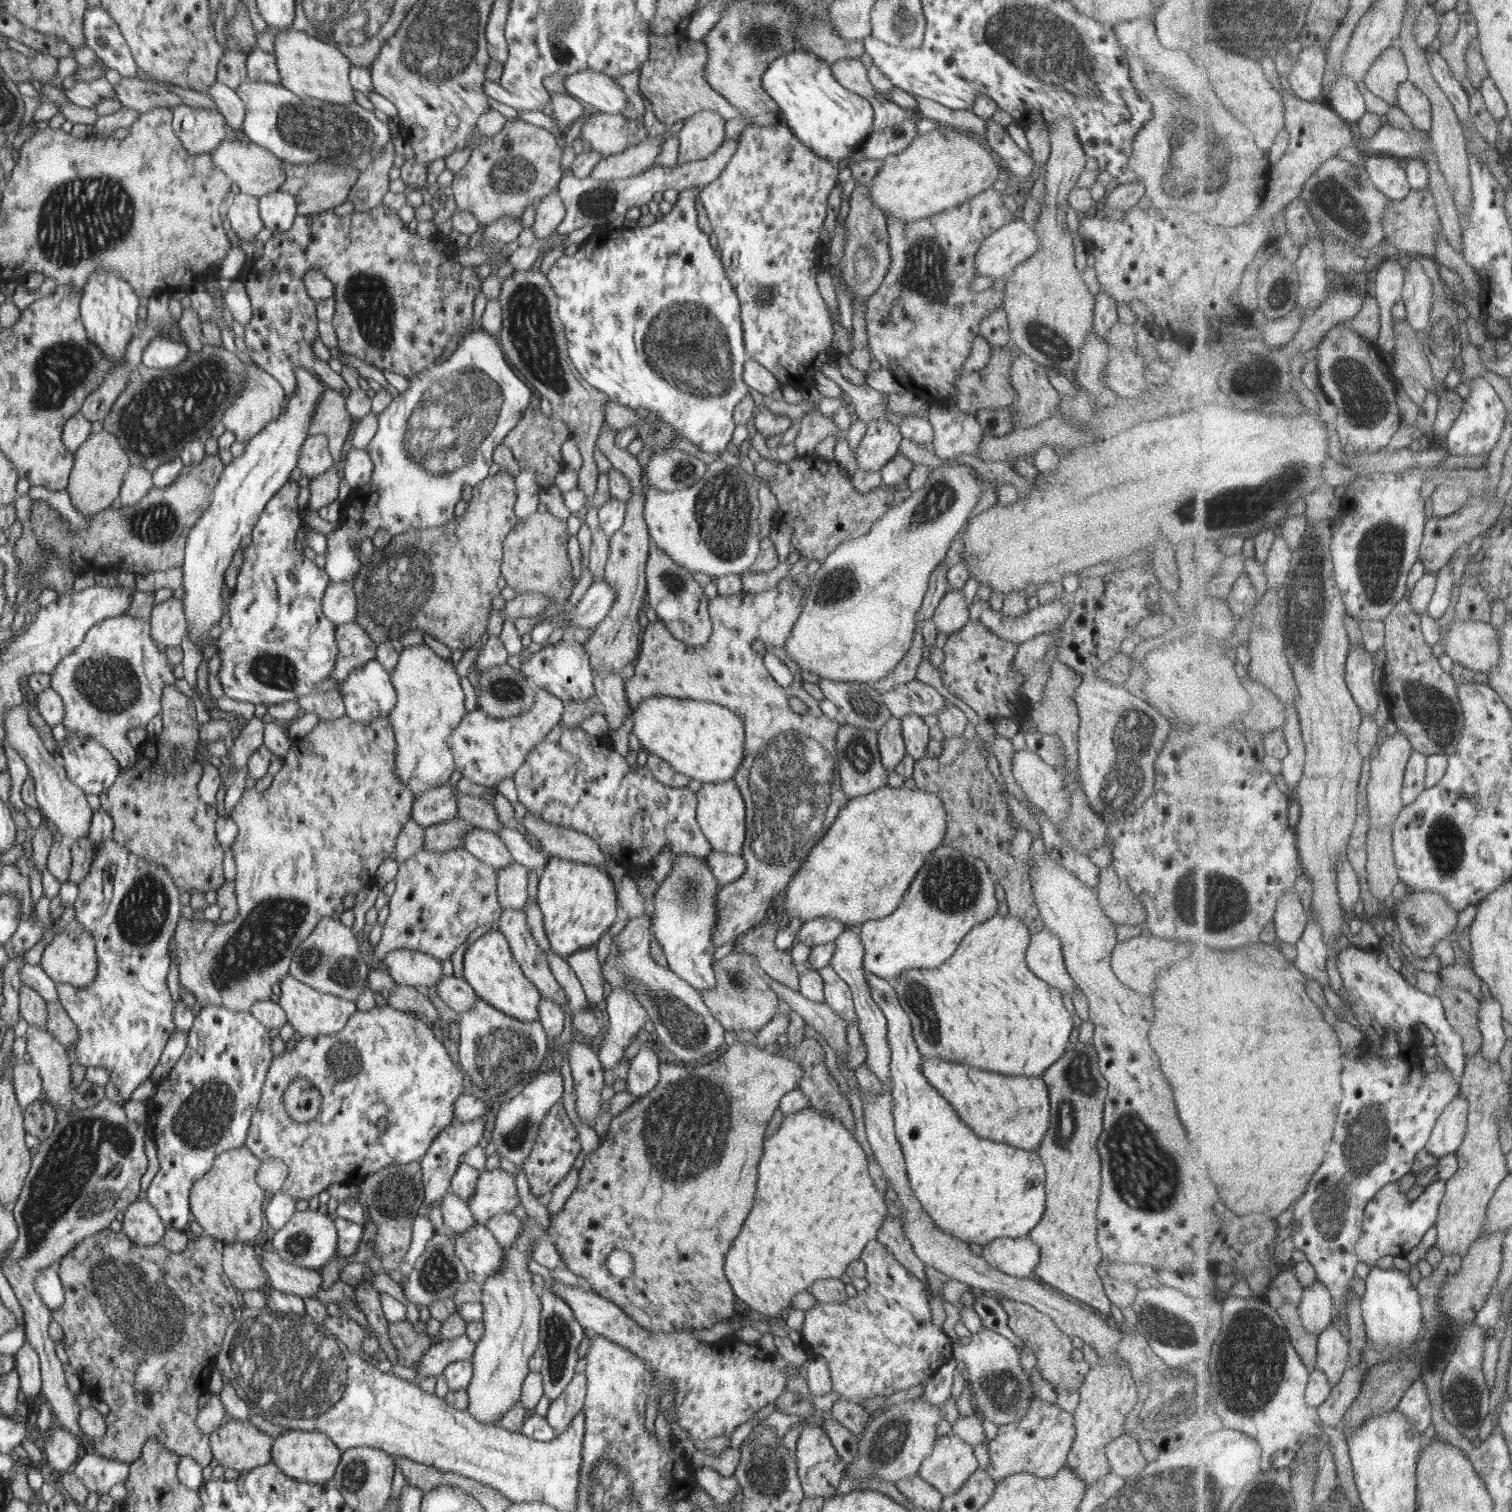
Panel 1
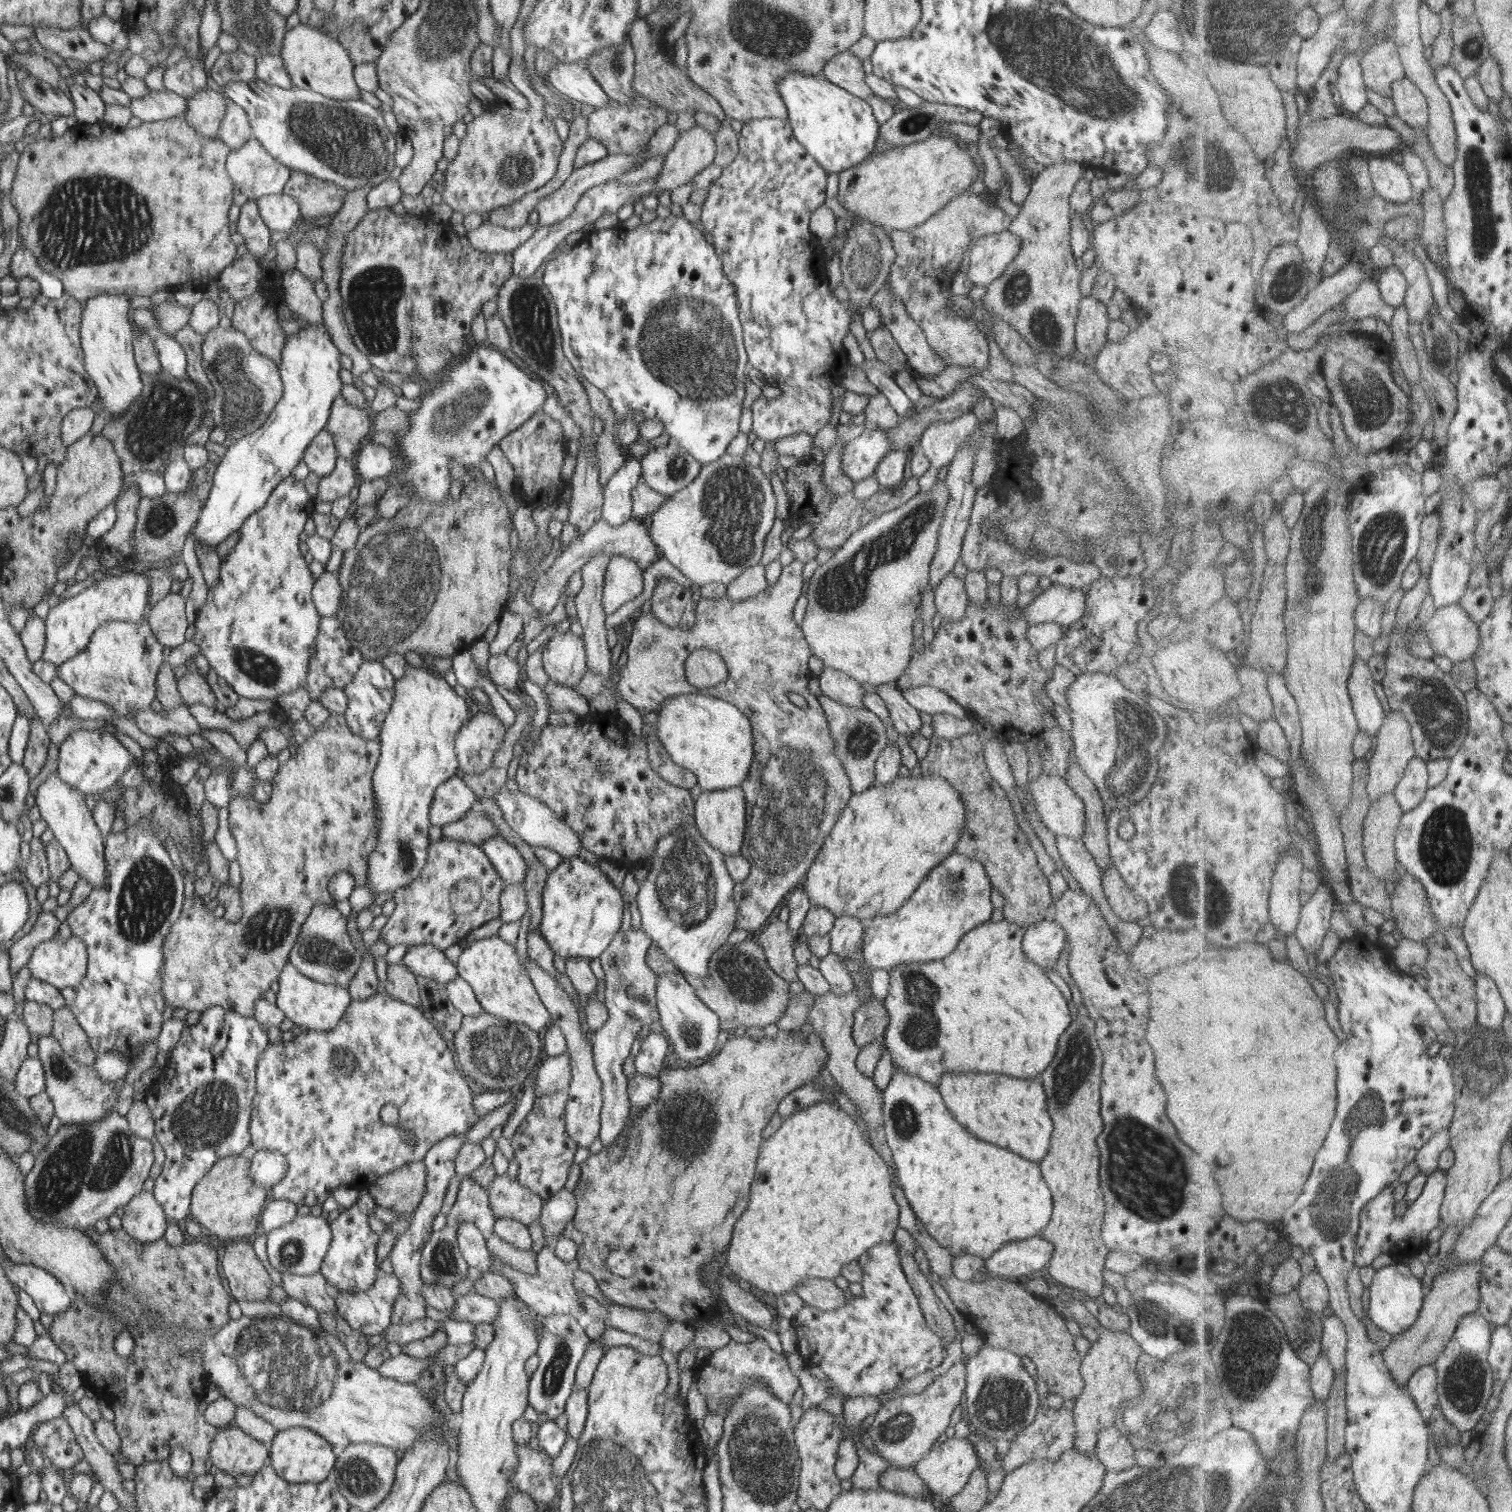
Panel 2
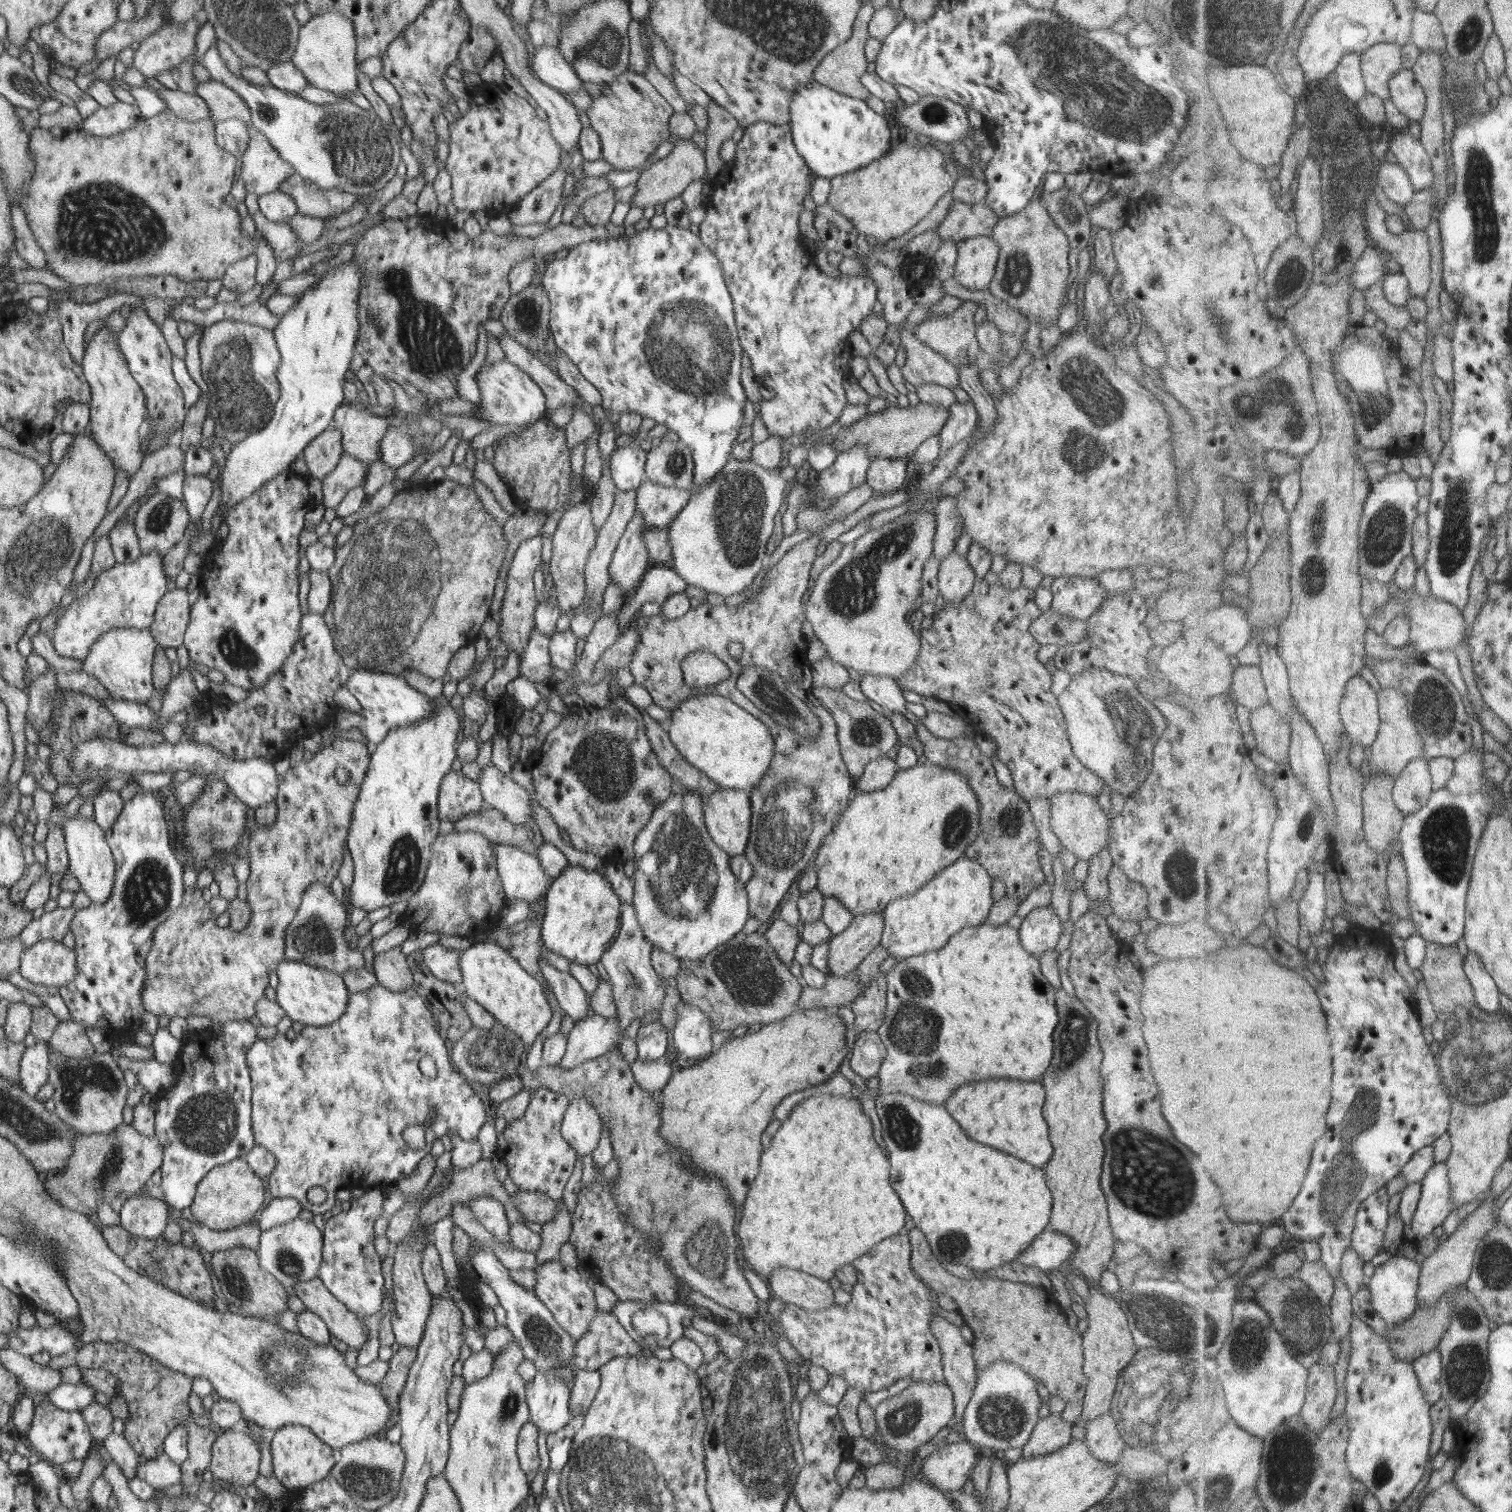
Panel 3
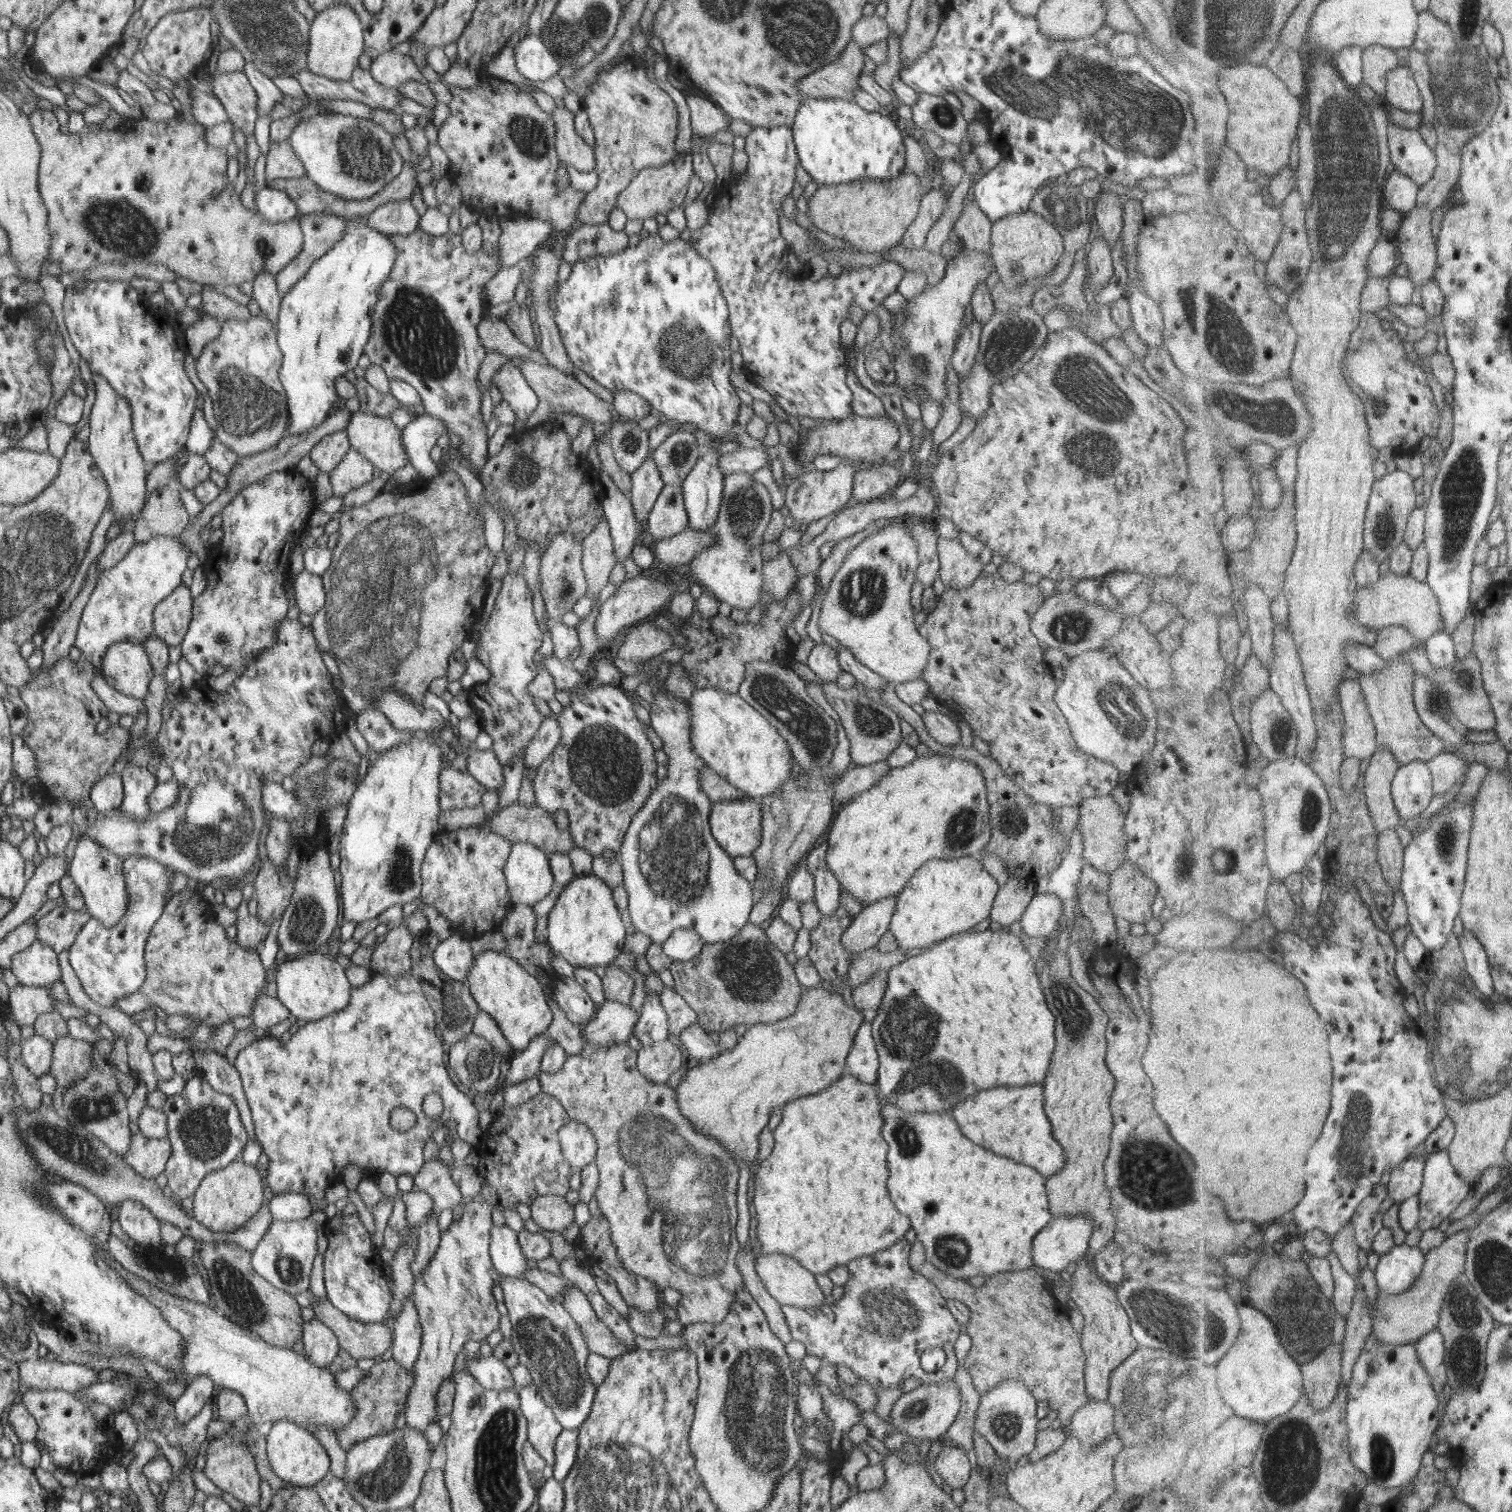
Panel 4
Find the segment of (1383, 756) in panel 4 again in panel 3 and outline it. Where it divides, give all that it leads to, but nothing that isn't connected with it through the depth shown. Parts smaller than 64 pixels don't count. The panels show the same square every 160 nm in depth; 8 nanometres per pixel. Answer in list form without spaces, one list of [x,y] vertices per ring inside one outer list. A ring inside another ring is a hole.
[[[1392,775],[1372,776],[1364,791],[1367,841],[1379,853],[1392,848],[1408,819],[1393,798],[1396,780]]]

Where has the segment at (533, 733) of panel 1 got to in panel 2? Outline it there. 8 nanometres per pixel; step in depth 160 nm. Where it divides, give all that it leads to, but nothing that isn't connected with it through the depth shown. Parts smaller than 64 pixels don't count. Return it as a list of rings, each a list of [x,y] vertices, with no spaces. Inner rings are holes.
[[[551,680],[542,691],[547,696],[548,712],[573,711],[581,716],[590,711],[588,701],[578,694],[575,686],[559,686]],[[489,708],[469,715],[454,736],[458,768],[466,775],[481,774],[501,746],[505,730]]]

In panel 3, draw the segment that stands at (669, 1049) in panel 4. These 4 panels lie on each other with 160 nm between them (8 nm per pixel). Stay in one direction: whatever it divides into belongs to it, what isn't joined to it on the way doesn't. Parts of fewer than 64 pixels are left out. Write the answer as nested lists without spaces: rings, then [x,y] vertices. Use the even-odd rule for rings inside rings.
[[[667,1056],[659,1057],[657,1060],[635,1060],[631,1063],[630,1071],[637,1086],[645,1092],[652,1093],[661,1090],[668,1081],[674,1069],[674,1062],[669,1063]]]

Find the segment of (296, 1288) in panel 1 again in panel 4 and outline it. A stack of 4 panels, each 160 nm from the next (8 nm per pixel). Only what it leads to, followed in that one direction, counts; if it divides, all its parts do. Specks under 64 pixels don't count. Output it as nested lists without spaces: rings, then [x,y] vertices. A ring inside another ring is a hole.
[[[310,1297],[311,1309],[315,1313],[315,1318],[320,1321],[336,1338],[339,1348],[345,1350],[349,1356],[360,1359],[372,1359],[374,1356],[381,1356],[391,1344],[391,1332],[383,1323],[358,1323],[351,1320],[333,1308],[329,1302],[314,1300]]]

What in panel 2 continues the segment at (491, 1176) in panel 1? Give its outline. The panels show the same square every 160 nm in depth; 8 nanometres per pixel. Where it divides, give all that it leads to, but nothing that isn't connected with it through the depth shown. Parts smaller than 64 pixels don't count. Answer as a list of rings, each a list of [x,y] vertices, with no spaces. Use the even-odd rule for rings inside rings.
[[[506,1174],[494,1175],[486,1190],[495,1219],[513,1219],[530,1226],[540,1216],[542,1198]]]

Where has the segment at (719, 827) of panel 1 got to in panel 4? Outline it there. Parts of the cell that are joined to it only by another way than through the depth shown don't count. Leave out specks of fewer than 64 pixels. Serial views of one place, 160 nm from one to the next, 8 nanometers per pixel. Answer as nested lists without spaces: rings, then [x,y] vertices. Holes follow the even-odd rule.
[[[752,797],[712,802],[710,834],[730,857],[750,856],[761,842],[760,806]]]

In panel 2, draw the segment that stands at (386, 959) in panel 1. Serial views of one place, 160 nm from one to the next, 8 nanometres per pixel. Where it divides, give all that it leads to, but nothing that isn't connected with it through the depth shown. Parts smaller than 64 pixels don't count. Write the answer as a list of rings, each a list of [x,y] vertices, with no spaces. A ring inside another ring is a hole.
[[[421,944],[408,947],[402,964],[414,976],[423,976],[435,985],[444,985],[455,978],[456,967],[447,960],[443,951],[434,946]]]

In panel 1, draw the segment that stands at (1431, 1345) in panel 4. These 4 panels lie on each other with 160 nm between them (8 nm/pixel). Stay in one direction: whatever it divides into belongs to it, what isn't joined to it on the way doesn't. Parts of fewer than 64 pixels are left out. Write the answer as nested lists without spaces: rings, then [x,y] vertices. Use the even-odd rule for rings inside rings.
[[[1422,1378],[1408,1388],[1398,1408],[1401,1413],[1408,1416],[1412,1425],[1420,1432],[1425,1432],[1429,1426],[1433,1426],[1433,1404],[1429,1397],[1428,1386]]]

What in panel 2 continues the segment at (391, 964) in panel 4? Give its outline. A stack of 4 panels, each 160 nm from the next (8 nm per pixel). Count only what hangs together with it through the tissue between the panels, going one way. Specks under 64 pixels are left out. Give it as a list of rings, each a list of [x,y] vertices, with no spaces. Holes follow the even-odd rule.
[[[403,964],[389,965],[386,968],[384,988],[393,1000],[420,1007],[420,996],[415,976]]]

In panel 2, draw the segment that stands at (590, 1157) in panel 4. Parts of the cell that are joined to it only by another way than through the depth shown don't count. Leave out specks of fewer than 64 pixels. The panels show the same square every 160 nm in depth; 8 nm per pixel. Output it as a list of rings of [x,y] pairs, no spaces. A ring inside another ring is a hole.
[[[528,956],[520,959],[520,964],[525,969],[527,976],[533,983],[535,992],[540,998],[542,1005],[550,1014],[550,1020],[554,1021],[563,1033],[566,1044],[566,1052],[569,1053],[570,1079],[568,1088],[565,1090],[567,1102],[564,1114],[566,1133],[579,1147],[588,1147],[598,1136],[600,1129],[600,1108],[602,1103],[601,1081],[595,1072],[590,1042],[586,1039],[580,1009],[576,1008],[572,998],[565,992],[565,989]]]

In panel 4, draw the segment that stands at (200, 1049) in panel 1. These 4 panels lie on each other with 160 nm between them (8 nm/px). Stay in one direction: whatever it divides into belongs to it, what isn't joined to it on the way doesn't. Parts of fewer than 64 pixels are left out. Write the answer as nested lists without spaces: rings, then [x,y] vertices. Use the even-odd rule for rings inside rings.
[[[191,1075],[185,1083],[184,1089],[176,1095],[168,1096],[160,1108],[166,1118],[166,1138],[170,1141],[171,1152],[164,1164],[166,1185],[171,1190],[172,1199],[179,1201],[191,1197],[199,1181],[208,1173],[225,1168],[233,1158],[237,1158],[244,1150],[245,1143],[249,1141],[243,1125],[239,1121],[239,1113],[228,1094],[218,1093],[209,1083],[197,1075]]]

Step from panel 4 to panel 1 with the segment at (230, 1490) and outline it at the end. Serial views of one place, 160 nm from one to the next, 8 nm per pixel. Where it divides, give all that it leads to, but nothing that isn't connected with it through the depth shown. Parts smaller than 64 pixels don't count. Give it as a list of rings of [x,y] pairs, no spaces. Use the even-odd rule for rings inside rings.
[[[227,1417],[217,1430],[210,1432],[212,1458],[225,1468],[239,1473],[261,1467],[271,1460],[273,1438],[250,1420]]]

